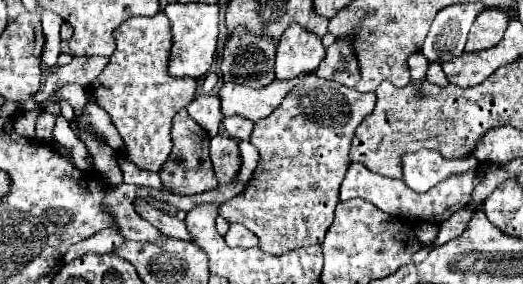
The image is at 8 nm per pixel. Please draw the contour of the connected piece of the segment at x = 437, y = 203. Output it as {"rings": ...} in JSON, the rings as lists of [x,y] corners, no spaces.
{"rings":[[[355,162],[349,166],[347,176],[341,184],[341,194],[339,200],[351,200],[351,198],[363,198],[371,204],[375,204],[379,210],[387,212],[389,216],[395,218],[403,218],[403,220],[415,220],[415,222],[423,222],[423,220],[433,220],[435,224],[441,224],[443,220],[451,218],[457,210],[465,208],[469,204],[469,194],[473,190],[473,186],[477,186],[479,178],[483,176],[483,166],[477,166],[465,174],[455,174],[453,178],[447,178],[445,182],[439,182],[435,188],[427,190],[425,194],[417,194],[413,190],[409,190],[405,186],[403,180],[393,180],[393,178],[385,178],[385,176],[377,176],[375,172],[369,172],[363,164]]]}

